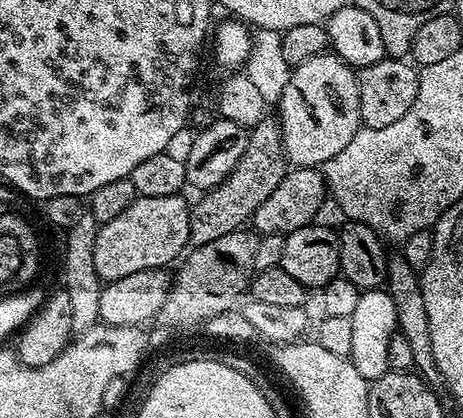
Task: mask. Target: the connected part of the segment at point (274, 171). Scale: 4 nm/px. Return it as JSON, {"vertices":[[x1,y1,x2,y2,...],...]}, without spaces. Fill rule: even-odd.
{"vertices":[[265,116,257,125,251,126,246,143,246,151,242,151,242,159,238,159,236,170,218,187,207,190,200,202,191,206,188,215,190,227,189,242,193,246,214,243,214,239,222,239,222,235,230,235,230,231,247,226,252,220,254,211,274,195,278,183,282,183,284,174,289,172,290,162,284,155,284,144,280,134,280,123,275,116]]}

